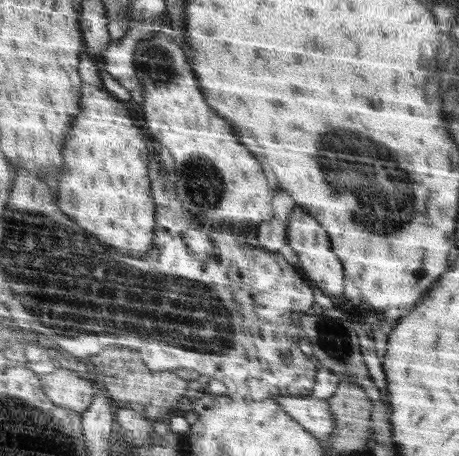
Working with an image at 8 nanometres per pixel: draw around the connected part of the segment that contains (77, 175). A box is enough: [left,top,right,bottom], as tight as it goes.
[59,86,158,256]

